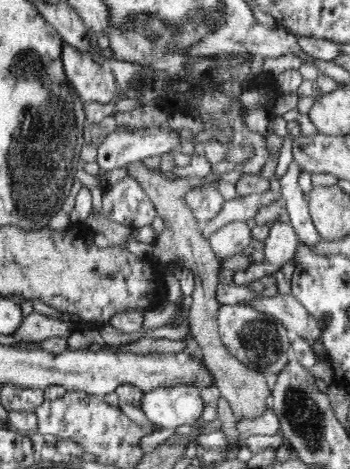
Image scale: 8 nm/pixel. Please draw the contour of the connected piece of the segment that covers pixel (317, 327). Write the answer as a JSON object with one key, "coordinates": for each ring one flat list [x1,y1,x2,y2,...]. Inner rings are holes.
{"coordinates":[[272,291,264,296,258,295,256,299,252,299,246,305,274,316,288,329,292,327,293,330,296,330,299,336,307,341,322,340,325,323,308,314,308,310,304,308,302,302,292,294]]}

